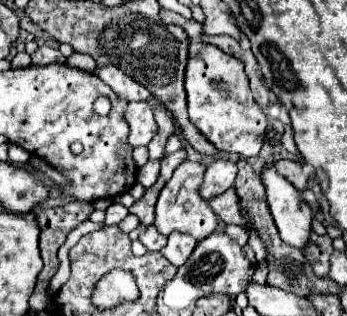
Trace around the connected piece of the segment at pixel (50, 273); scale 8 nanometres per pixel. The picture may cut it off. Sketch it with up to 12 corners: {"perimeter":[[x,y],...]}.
{"perimeter":[[85,204],[37,212],[44,263],[39,281],[58,270],[67,234],[85,222]]}

